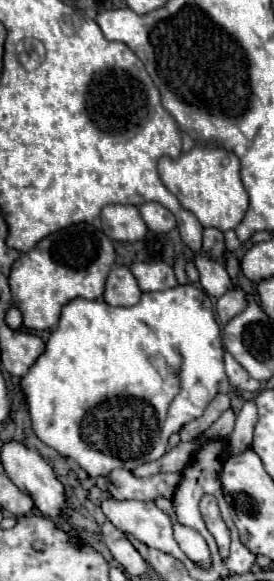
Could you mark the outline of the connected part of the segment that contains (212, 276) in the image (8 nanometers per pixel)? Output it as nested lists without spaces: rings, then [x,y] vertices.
[[[199,256],[199,258],[193,258],[193,264],[199,272],[199,284],[203,286],[203,290],[209,296],[219,298],[231,286],[231,278],[229,278],[225,266],[219,264],[217,260],[207,258],[207,256]]]

